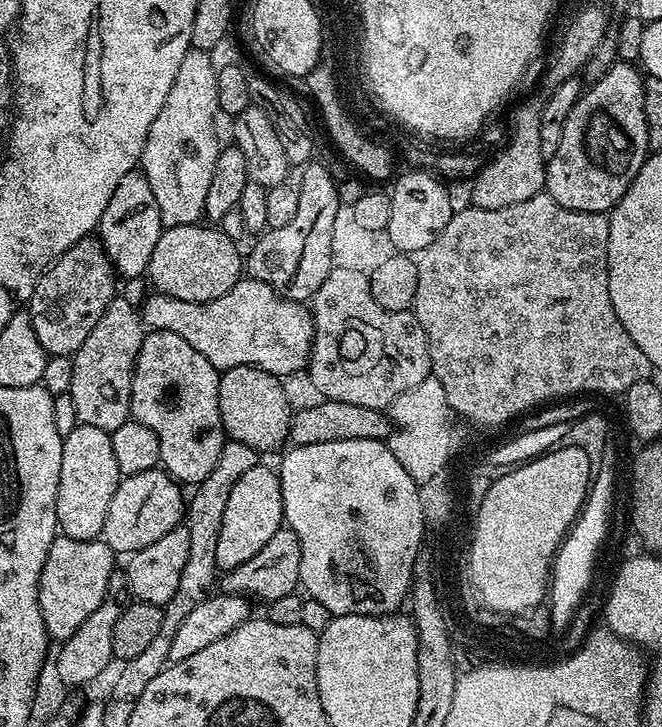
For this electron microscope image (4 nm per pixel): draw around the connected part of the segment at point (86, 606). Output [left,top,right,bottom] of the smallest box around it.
[38,534,117,642]

